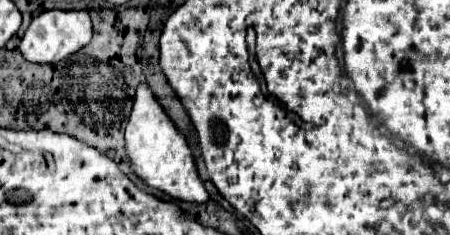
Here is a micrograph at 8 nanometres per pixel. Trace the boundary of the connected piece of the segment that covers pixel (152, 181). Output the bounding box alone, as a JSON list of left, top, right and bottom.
[125,82,209,204]

